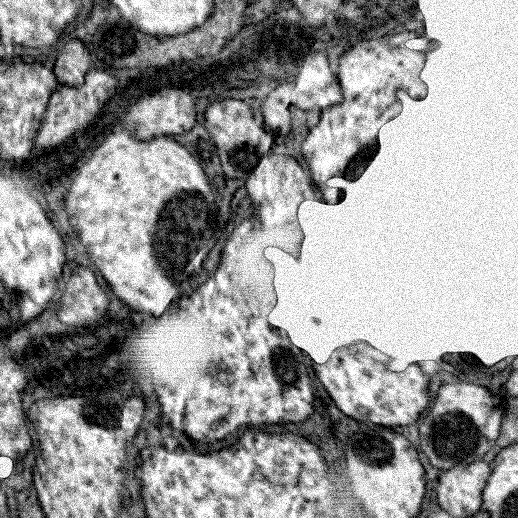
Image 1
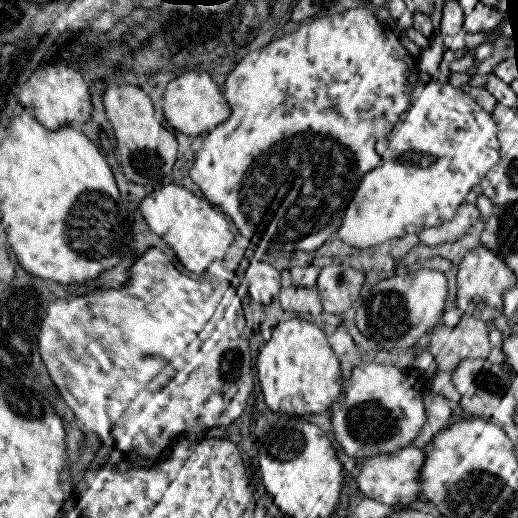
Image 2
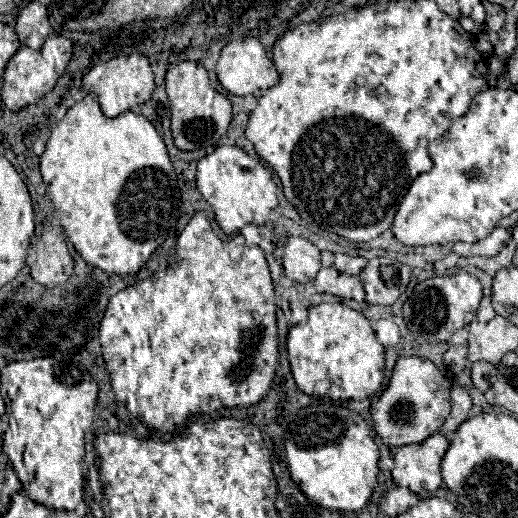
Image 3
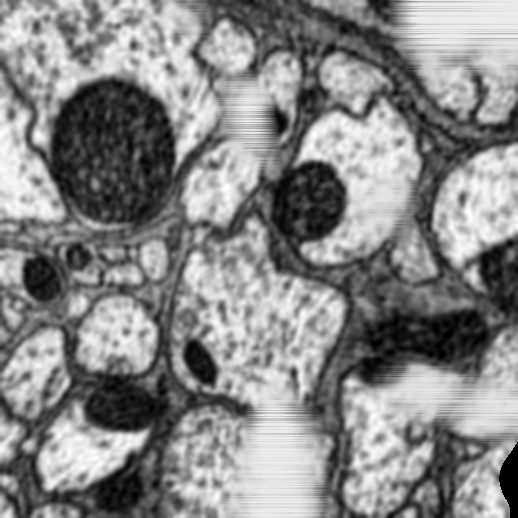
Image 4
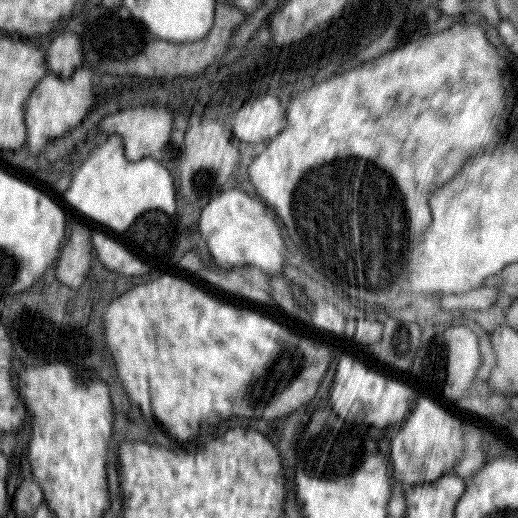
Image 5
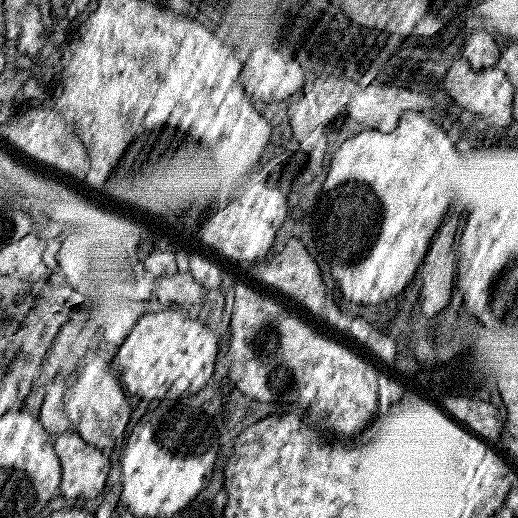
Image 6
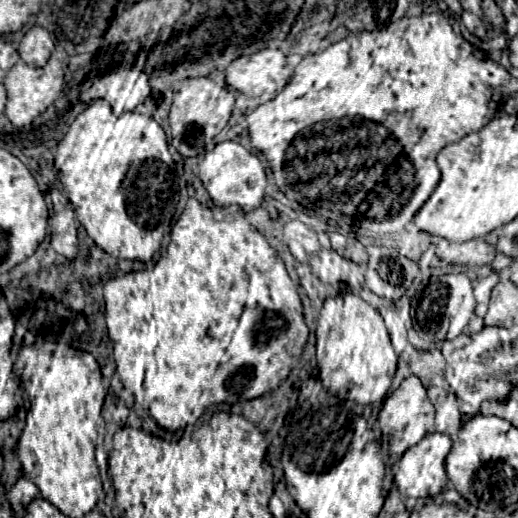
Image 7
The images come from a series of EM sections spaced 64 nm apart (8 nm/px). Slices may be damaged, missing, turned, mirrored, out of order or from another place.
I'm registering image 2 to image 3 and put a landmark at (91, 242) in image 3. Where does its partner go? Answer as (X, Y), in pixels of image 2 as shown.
(34, 255)

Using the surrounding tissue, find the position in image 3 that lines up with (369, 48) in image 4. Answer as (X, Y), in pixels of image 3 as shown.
(106, 50)

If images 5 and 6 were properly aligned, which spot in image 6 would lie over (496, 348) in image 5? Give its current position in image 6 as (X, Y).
(42, 249)

